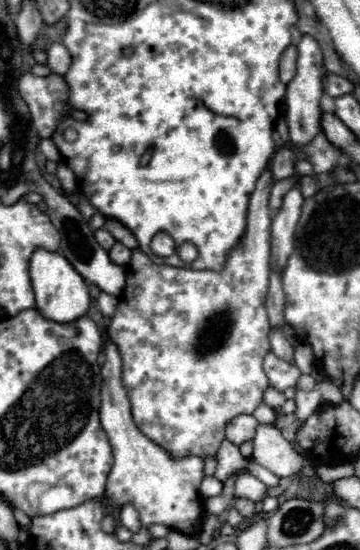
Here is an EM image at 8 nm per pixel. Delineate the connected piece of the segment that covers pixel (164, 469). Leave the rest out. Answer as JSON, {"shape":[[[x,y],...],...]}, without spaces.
{"shape":[[[105,342],[105,364],[101,368],[101,426],[107,432],[113,448],[113,468],[105,486],[105,500],[119,512],[123,504],[131,504],[143,524],[163,524],[181,534],[197,534],[199,520],[203,520],[203,504],[199,496],[199,484],[203,480],[203,460],[197,456],[171,458],[161,446],[141,434],[131,418],[131,404],[121,384],[121,356],[117,346]]]}

